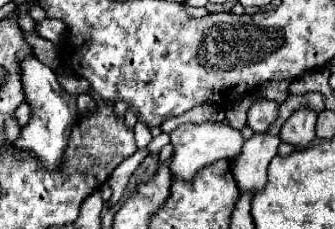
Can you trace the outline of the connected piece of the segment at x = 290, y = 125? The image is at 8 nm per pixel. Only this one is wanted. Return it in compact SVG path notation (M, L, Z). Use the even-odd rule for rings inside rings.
M301 106L283 124L279 138L283 142L305 148L315 140L315 122L317 122L317 112L307 106Z

